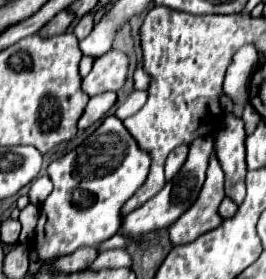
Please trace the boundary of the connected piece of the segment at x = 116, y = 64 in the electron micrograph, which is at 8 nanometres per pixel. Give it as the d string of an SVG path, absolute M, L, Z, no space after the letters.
M108 50L96 62L90 74L82 80L82 88L88 96L96 96L106 90L118 92L124 86L128 72L128 56L120 50Z

